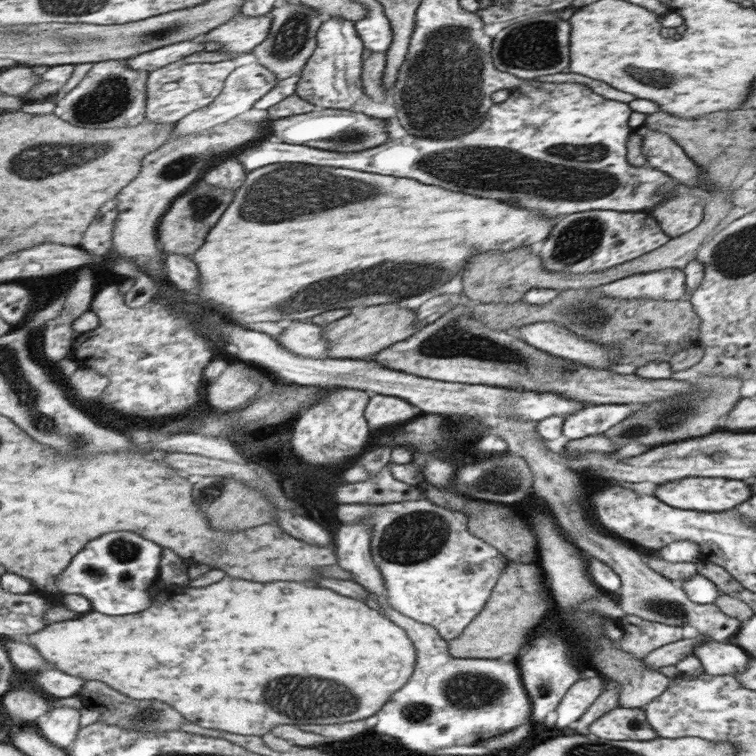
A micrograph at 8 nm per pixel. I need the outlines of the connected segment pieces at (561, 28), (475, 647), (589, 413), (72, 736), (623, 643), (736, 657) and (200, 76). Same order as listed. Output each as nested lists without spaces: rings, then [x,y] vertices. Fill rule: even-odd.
[[[545,12],[532,18],[524,18],[521,22],[504,27],[493,38],[493,62],[500,70],[509,71],[521,79],[558,74],[569,67],[569,38],[570,23],[562,20],[559,12]]]
[[[508,560],[492,592],[492,597],[460,637],[449,641],[449,650],[458,658],[500,658],[506,654],[517,655],[526,644],[526,634],[544,616],[548,602],[544,592],[544,580],[540,584],[540,568],[534,562],[524,564]]]
[[[602,404],[582,407],[564,418],[562,434],[569,440],[603,434],[609,428],[630,417],[633,411],[624,404]]]
[[[56,705],[40,728],[52,745],[64,750],[74,750],[79,740],[78,734],[83,728],[80,725],[81,720],[80,709]]]
[[[630,614],[616,620],[616,624],[623,634],[613,645],[622,652],[628,652],[632,658],[636,656],[638,660],[642,660],[653,650],[683,640],[684,628],[680,626],[650,622]]]
[[[708,638],[694,647],[694,656],[699,658],[703,670],[708,675],[735,677],[738,670],[747,668],[749,655],[742,647],[728,642],[717,642]]]
[[[234,59],[218,63],[186,63],[178,61],[174,64],[151,72],[149,80],[148,119],[154,123],[166,124],[171,130],[174,124],[180,123],[191,112],[204,109],[216,102],[226,88],[228,77],[238,68]]]

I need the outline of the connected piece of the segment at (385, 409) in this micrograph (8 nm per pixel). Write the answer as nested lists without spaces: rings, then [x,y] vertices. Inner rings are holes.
[[[376,394],[370,398],[369,406],[365,410],[370,430],[380,430],[388,426],[402,424],[414,416],[420,415],[420,408],[403,400],[391,396]]]

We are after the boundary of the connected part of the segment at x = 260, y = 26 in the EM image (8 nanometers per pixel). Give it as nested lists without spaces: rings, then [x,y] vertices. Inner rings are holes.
[[[240,12],[234,20],[212,30],[201,40],[209,45],[208,50],[215,48],[234,56],[234,54],[253,52],[266,40],[270,32],[272,32],[270,15],[249,16]]]

